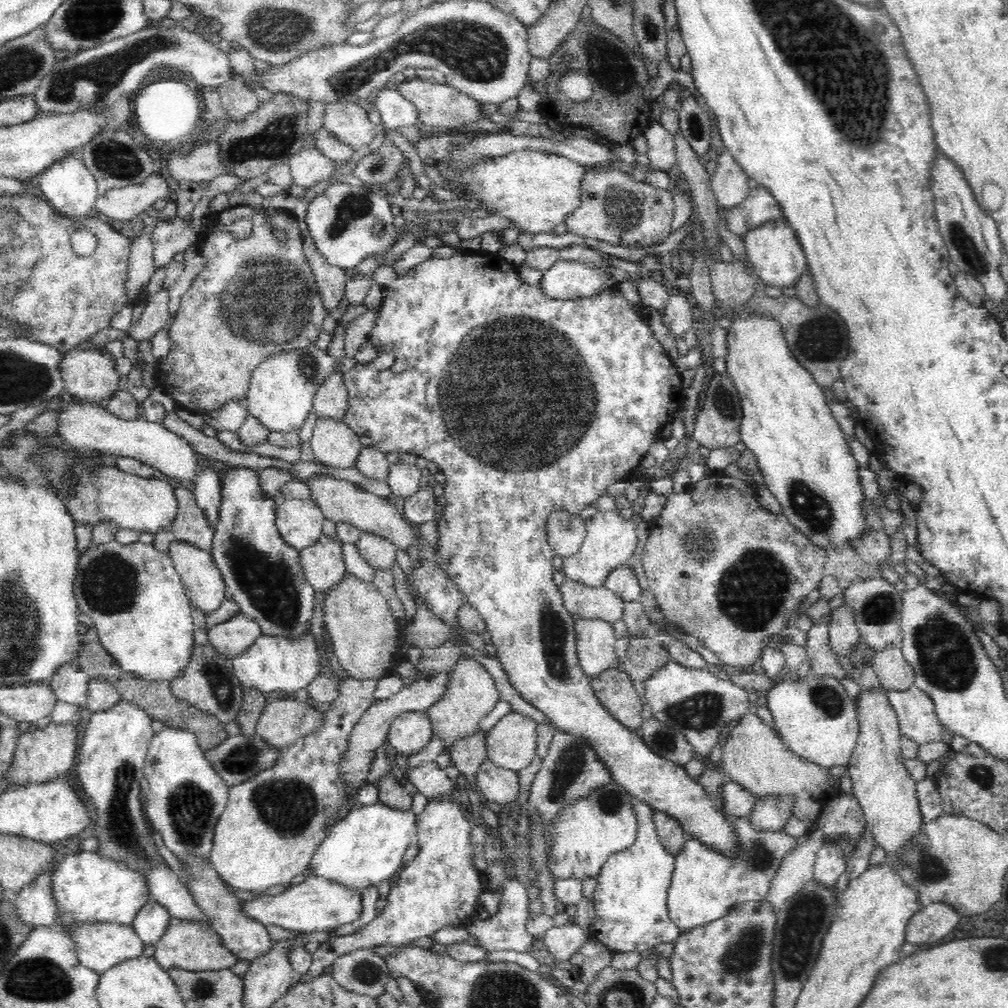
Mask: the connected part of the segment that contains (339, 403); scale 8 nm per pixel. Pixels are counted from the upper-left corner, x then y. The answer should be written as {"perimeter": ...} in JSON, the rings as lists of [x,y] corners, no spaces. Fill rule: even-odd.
{"perimeter":[[[334,371],[314,395],[313,409],[316,418],[320,420],[320,418],[328,417],[344,422],[343,416],[349,405],[348,397],[342,371]]]}

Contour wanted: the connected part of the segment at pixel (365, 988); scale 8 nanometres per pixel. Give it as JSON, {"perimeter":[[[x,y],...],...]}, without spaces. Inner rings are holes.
{"perimeter":[[[370,949],[354,950],[340,955],[332,964],[332,975],[348,991],[377,999],[391,980],[384,958]]]}

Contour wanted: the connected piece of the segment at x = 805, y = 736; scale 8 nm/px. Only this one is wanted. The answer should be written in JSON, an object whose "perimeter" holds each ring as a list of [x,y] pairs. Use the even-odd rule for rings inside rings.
{"perimeter":[[[790,671],[783,678],[777,679],[775,685],[763,697],[766,707],[773,715],[775,730],[794,754],[826,769],[848,766],[859,735],[858,709],[856,701],[846,693],[840,681],[833,676],[816,676],[811,672],[799,677],[796,672]]]}

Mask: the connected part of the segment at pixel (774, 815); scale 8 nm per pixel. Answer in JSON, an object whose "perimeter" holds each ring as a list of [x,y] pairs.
{"perimeter":[[[772,795],[754,804],[748,819],[756,831],[779,831],[794,812],[794,795]]]}

